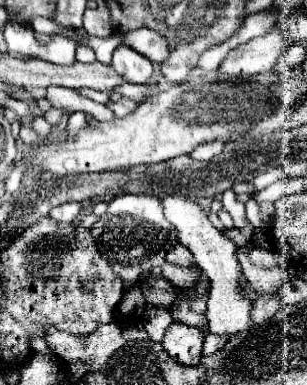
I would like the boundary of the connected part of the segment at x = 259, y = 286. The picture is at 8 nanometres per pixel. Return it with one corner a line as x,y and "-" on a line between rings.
238,248
238,261
242,265
244,277
248,279
250,287
256,293
266,293
266,295
276,295
286,283
288,283
288,275
284,271
282,265
274,265
270,269
262,269
252,265
248,259
247,250

